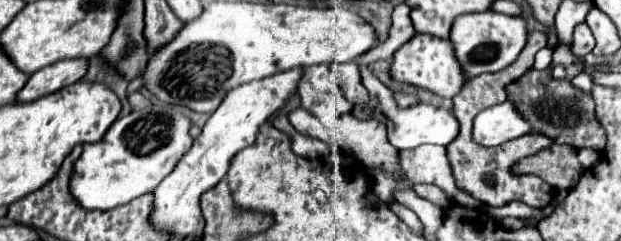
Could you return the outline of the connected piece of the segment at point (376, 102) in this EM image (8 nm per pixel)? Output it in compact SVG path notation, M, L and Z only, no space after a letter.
M358 65L360 69L360 79L362 79L362 85L368 89L370 93L370 105L368 107L360 107L356 109L356 117L360 119L368 119L368 117L374 117L382 123L386 123L386 129L388 129L388 141L396 147L396 149L412 149L412 147L418 147L418 145L424 145L424 143L434 143L434 145L450 145L458 133L460 133L460 125L456 121L456 117L442 109L442 107L434 107L434 105L426 105L426 103L418 103L414 105L414 109L400 109L394 99L392 99L392 93L376 79L376 75L368 69L368 65Z

